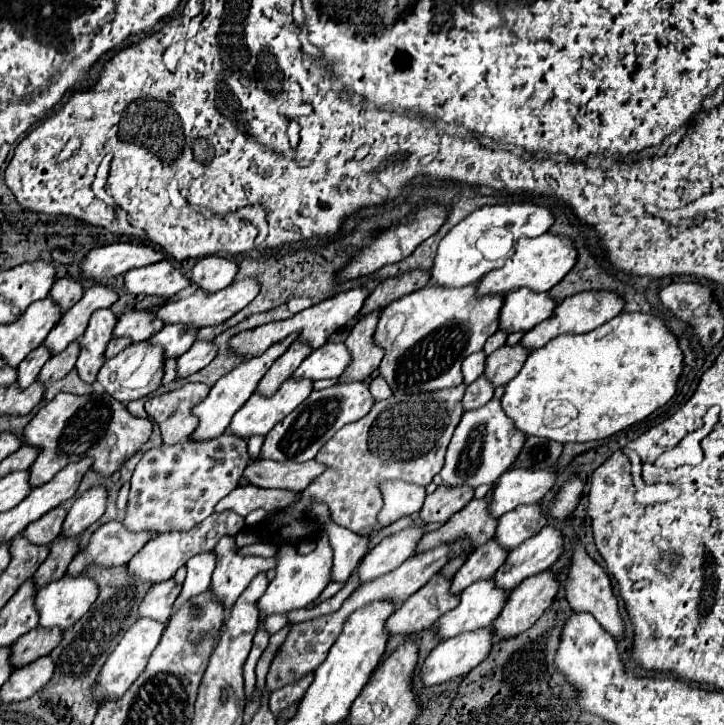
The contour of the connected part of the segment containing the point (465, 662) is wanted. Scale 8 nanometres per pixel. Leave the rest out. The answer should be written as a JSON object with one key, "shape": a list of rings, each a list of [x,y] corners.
{"shape":[[[489,627],[457,635],[441,641],[423,661],[421,681],[425,687],[441,685],[455,677],[467,675],[477,667],[493,647],[493,633]]]}

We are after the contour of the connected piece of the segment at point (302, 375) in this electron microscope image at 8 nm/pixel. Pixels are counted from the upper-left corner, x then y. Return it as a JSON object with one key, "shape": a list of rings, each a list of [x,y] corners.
{"shape":[[[325,343],[325,347],[315,349],[293,373],[293,379],[335,379],[349,365],[349,351],[343,343]]]}

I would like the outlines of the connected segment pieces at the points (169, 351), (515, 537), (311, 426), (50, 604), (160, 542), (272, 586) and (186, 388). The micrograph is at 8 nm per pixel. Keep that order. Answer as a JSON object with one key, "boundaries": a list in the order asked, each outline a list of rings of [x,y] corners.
{"boundaries":[[[[165,325],[157,335],[149,339],[151,345],[161,345],[165,359],[181,357],[195,343],[197,329],[183,325]]],[[[527,505],[527,507],[517,507],[515,511],[505,513],[495,531],[495,541],[507,549],[513,551],[517,549],[525,539],[533,537],[545,527],[545,515],[541,513],[539,505]]],[[[365,383],[333,385],[323,391],[313,391],[291,415],[287,415],[271,433],[265,435],[261,457],[273,461],[311,461],[317,451],[347,423],[353,423],[369,413],[373,407],[373,397]]],[[[81,575],[81,577],[63,577],[59,581],[49,583],[35,597],[35,609],[39,613],[39,627],[45,627],[45,629],[57,627],[61,631],[73,627],[89,611],[89,607],[97,599],[97,593],[99,591],[97,591],[95,583],[87,575]]],[[[225,511],[225,513],[219,513],[219,515],[209,515],[203,523],[199,523],[199,527],[195,527],[191,531],[179,531],[179,535],[159,535],[155,539],[151,539],[147,543],[147,547],[143,547],[127,563],[127,573],[135,581],[147,581],[147,583],[169,581],[175,575],[175,571],[189,561],[189,557],[195,557],[195,555],[205,553],[205,551],[213,551],[219,537],[237,535],[237,531],[241,531],[243,525],[245,525],[245,519],[241,515]]],[[[321,533],[317,547],[309,555],[299,555],[295,547],[279,547],[277,551],[277,575],[267,585],[263,597],[257,601],[257,609],[261,613],[287,613],[291,609],[307,607],[311,601],[319,597],[319,593],[329,583],[331,573],[331,547],[327,543],[327,535]]],[[[187,383],[187,385],[183,385],[177,391],[151,397],[145,403],[145,411],[147,411],[149,419],[153,419],[159,425],[165,445],[175,445],[175,443],[179,443],[179,441],[183,441],[185,437],[191,435],[191,431],[195,429],[195,417],[191,415],[191,407],[195,403],[203,401],[207,397],[207,393],[209,393],[209,387],[207,385],[203,385],[203,383]]]]}

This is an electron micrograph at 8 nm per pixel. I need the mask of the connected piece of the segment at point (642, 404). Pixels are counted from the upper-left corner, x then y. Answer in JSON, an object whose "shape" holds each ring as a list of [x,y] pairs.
{"shape":[[[619,313],[591,333],[561,335],[545,347],[531,351],[519,375],[505,385],[501,407],[525,435],[547,437],[559,443],[595,441],[645,419],[665,405],[675,395],[681,371],[683,351],[661,319],[645,313]]]}

